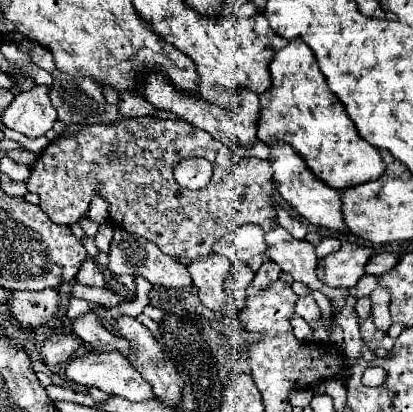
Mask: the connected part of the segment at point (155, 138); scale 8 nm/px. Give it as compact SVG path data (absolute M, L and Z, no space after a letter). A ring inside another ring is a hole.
M136 117L122 118L112 126L86 126L76 136L60 136L42 152L40 160L34 164L32 174L28 178L28 190L40 196L40 208L58 224L74 224L84 218L88 212L88 204L94 196L102 196L108 202L108 220L114 226L124 228L130 234L144 236L146 240L160 246L160 250L168 256L184 256L194 262L198 258L206 258L212 252L212 244L226 236L230 230L236 230L242 224L258 224L264 232L272 230L276 224L274 214L274 184L272 170L266 160L236 160L222 142L216 142L204 130L190 126L184 120L154 120L154 118ZM116 150L122 154L120 160L108 162L104 154ZM204 156L214 166L214 176L210 184L202 190L186 190L174 180L174 166L182 158Z

